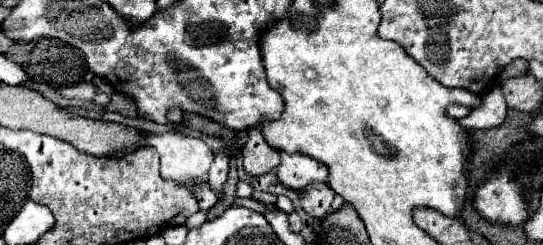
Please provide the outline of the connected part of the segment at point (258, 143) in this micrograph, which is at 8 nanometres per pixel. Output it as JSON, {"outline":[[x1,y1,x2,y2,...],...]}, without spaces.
{"outline":[[259,127,249,129,249,141,241,149,243,155,243,169,251,177,265,175,273,171,279,163,279,151,273,149,261,135]]}

